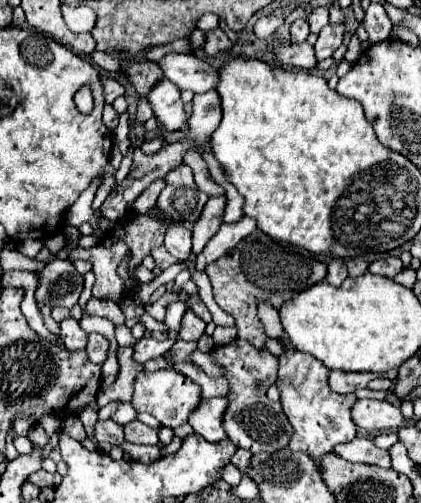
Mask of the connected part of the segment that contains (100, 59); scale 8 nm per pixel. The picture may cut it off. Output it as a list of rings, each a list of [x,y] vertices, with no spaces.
[[[95,50],[95,54],[91,54],[91,62],[97,64],[99,68],[107,70],[107,72],[117,72],[117,68],[119,68],[115,54],[111,56],[111,54],[107,54],[107,52],[99,52],[99,50]]]

